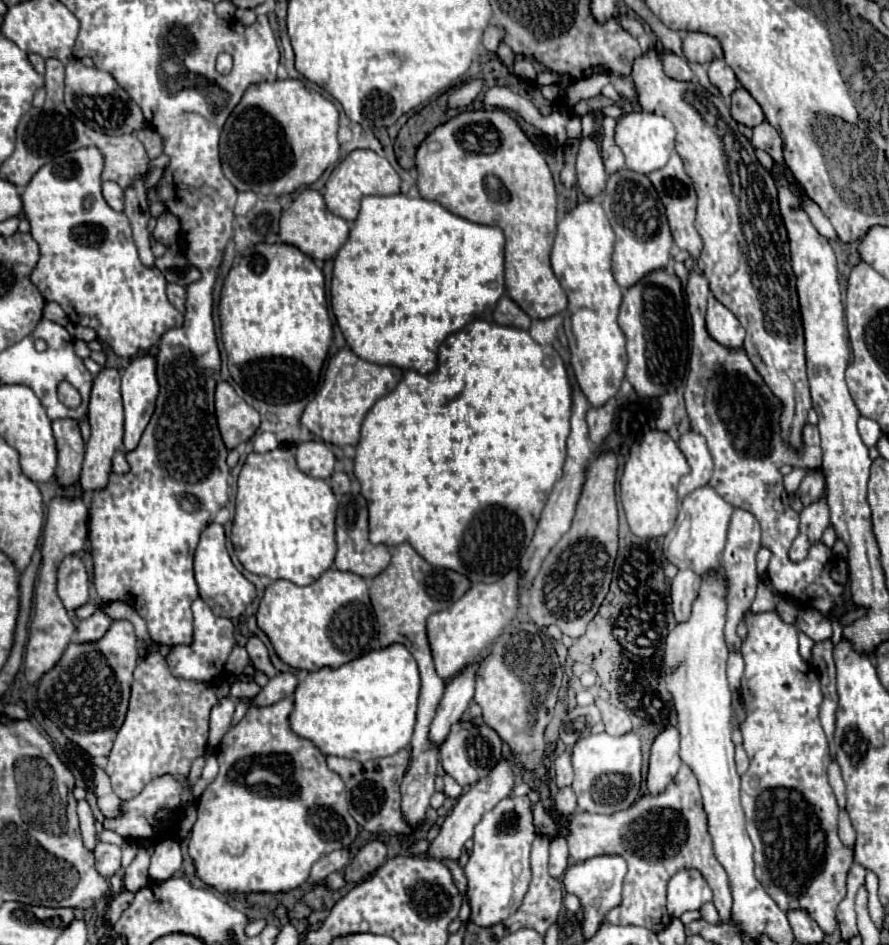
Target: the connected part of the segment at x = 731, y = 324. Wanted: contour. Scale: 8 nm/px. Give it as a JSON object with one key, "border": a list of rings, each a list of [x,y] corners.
{"border":[[[714,296],[708,298],[706,330],[718,344],[722,344],[730,350],[740,350],[744,336],[746,336],[738,318],[726,306],[722,306]]]}

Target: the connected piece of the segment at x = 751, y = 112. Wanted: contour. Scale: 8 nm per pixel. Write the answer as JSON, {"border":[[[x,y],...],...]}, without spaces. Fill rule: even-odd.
{"border":[[[738,86],[736,92],[732,94],[732,118],[738,124],[750,126],[750,128],[754,128],[754,126],[764,122],[764,112],[762,112],[760,104],[742,86]]]}

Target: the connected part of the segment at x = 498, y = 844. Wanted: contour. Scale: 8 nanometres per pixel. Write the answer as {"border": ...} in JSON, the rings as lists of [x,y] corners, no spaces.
{"border":[[[528,796],[500,800],[486,812],[474,832],[474,848],[464,868],[468,878],[470,920],[478,926],[494,926],[518,910],[532,880],[530,850],[536,838],[534,812]]]}

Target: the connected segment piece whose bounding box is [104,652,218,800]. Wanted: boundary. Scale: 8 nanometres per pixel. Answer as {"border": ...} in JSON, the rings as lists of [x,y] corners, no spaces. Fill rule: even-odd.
{"border":[[[160,652],[148,654],[134,670],[132,696],[126,720],[118,730],[104,772],[122,800],[134,798],[144,784],[166,772],[188,776],[192,762],[206,750],[210,736],[210,710],[218,702],[208,684],[178,680],[166,668]]]}

